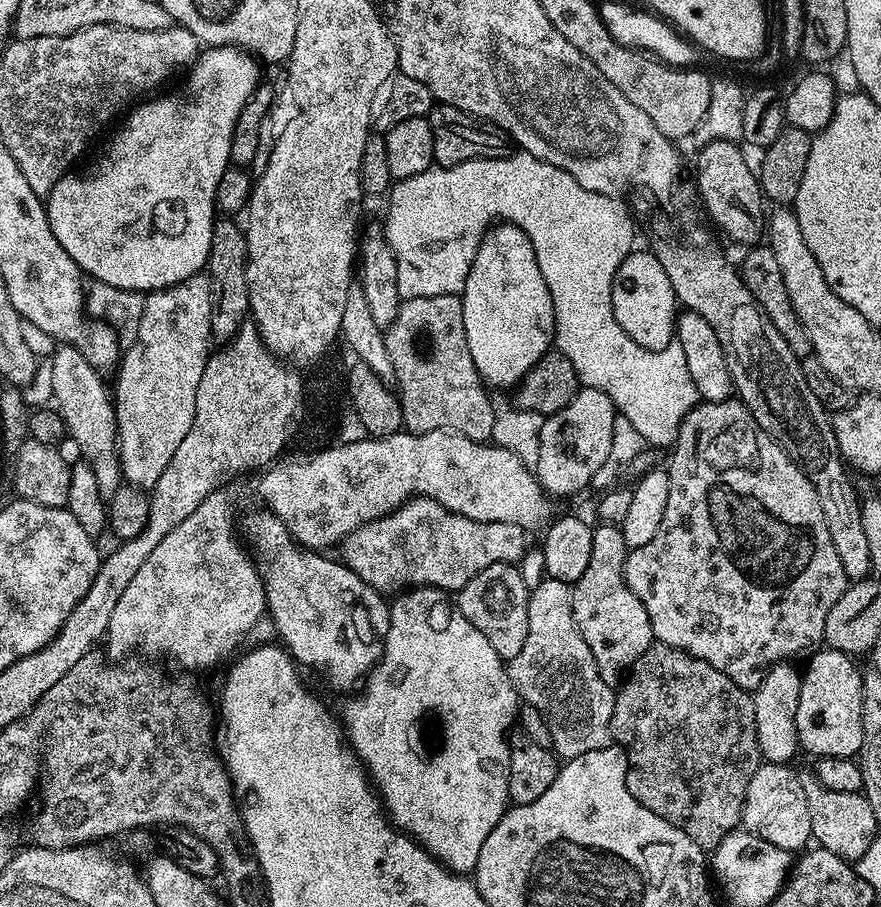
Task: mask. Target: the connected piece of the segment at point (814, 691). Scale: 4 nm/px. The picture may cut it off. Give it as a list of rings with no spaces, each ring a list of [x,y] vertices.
[[[816,650],[807,657],[808,669],[803,669],[800,677],[800,693],[798,694],[798,714],[796,715],[796,733],[800,739],[799,747],[804,748],[808,752],[813,752],[813,757],[819,758],[822,756],[851,756],[855,757],[859,753],[862,746],[862,672],[861,669],[856,669],[857,662],[851,655],[842,652],[836,652],[831,650]]]

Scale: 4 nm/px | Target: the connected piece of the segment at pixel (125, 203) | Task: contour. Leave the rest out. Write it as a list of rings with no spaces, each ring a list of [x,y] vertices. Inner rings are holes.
[[[205,47],[187,69],[188,96],[157,95],[137,103],[123,117],[124,125],[113,134],[104,153],[81,176],[61,175],[46,198],[50,230],[85,277],[118,290],[147,294],[205,271],[212,225],[218,216],[218,182],[230,164],[234,122],[261,83],[259,67],[257,57],[243,48]]]

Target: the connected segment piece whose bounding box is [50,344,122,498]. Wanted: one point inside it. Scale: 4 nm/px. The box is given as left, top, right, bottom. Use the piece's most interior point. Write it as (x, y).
(78, 391)

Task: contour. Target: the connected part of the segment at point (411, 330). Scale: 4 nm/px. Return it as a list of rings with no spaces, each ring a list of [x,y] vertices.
[[[459,295],[409,296],[403,301],[394,322],[384,332],[386,350],[394,364],[395,387],[398,389],[403,427],[409,432],[446,430],[461,432],[466,438],[488,442],[492,440],[492,427],[497,413],[492,413],[489,389],[470,358],[470,346],[466,346],[464,302]]]

